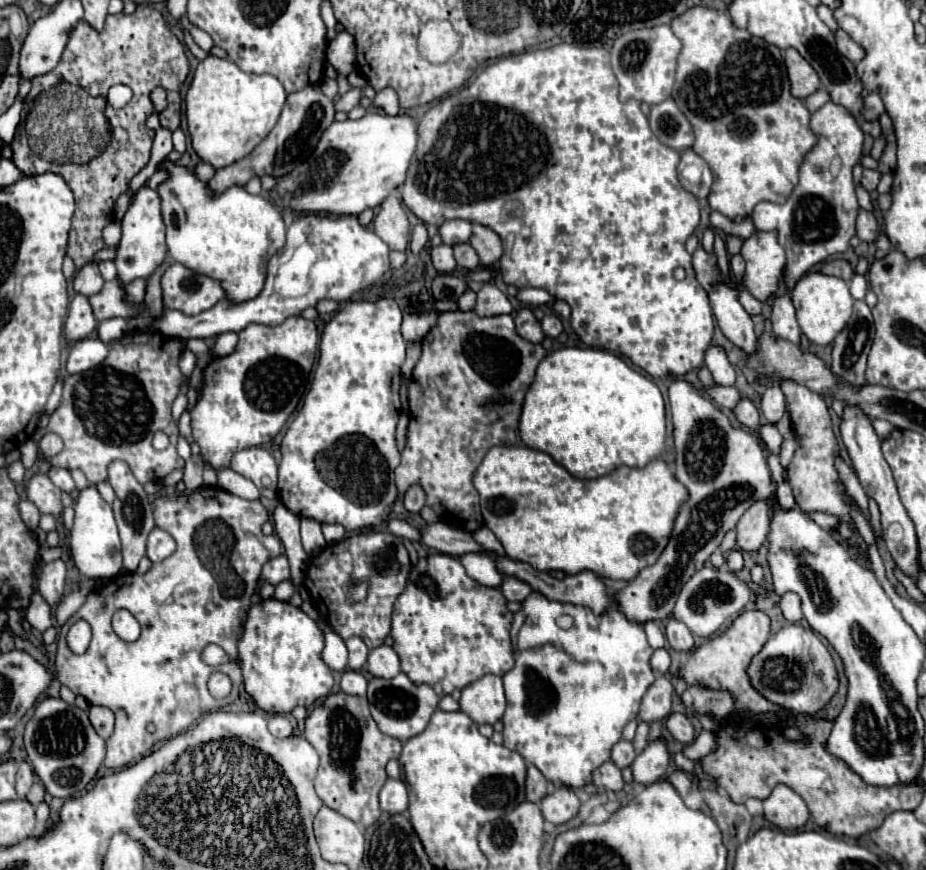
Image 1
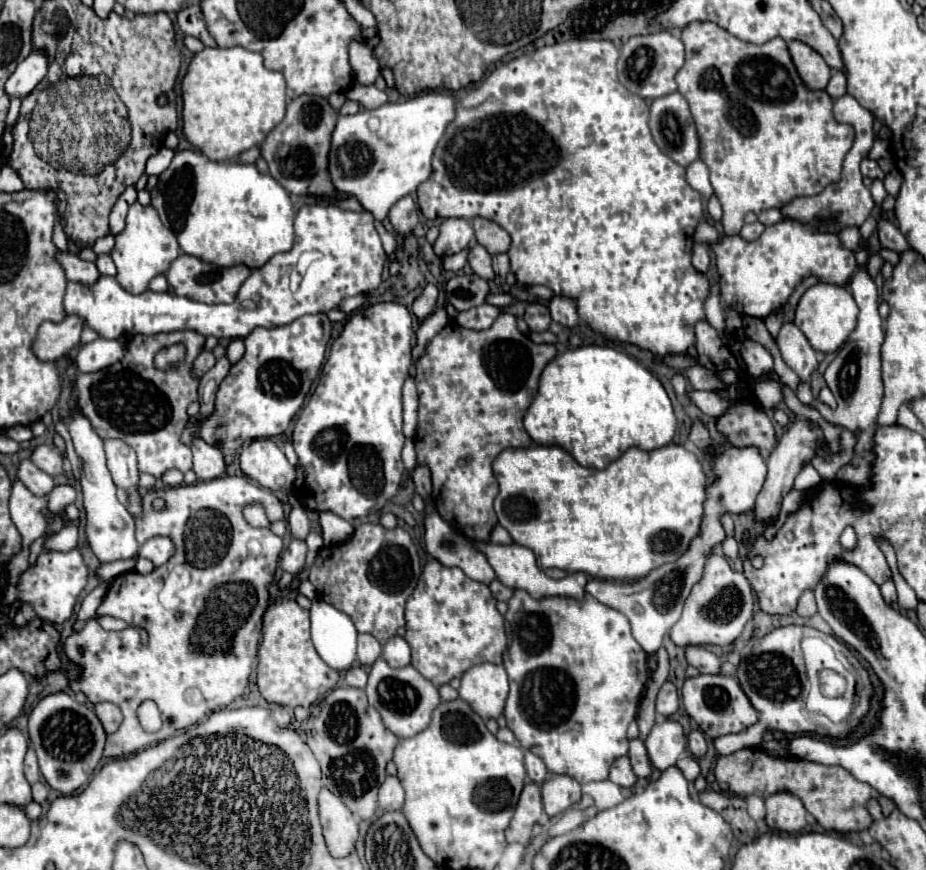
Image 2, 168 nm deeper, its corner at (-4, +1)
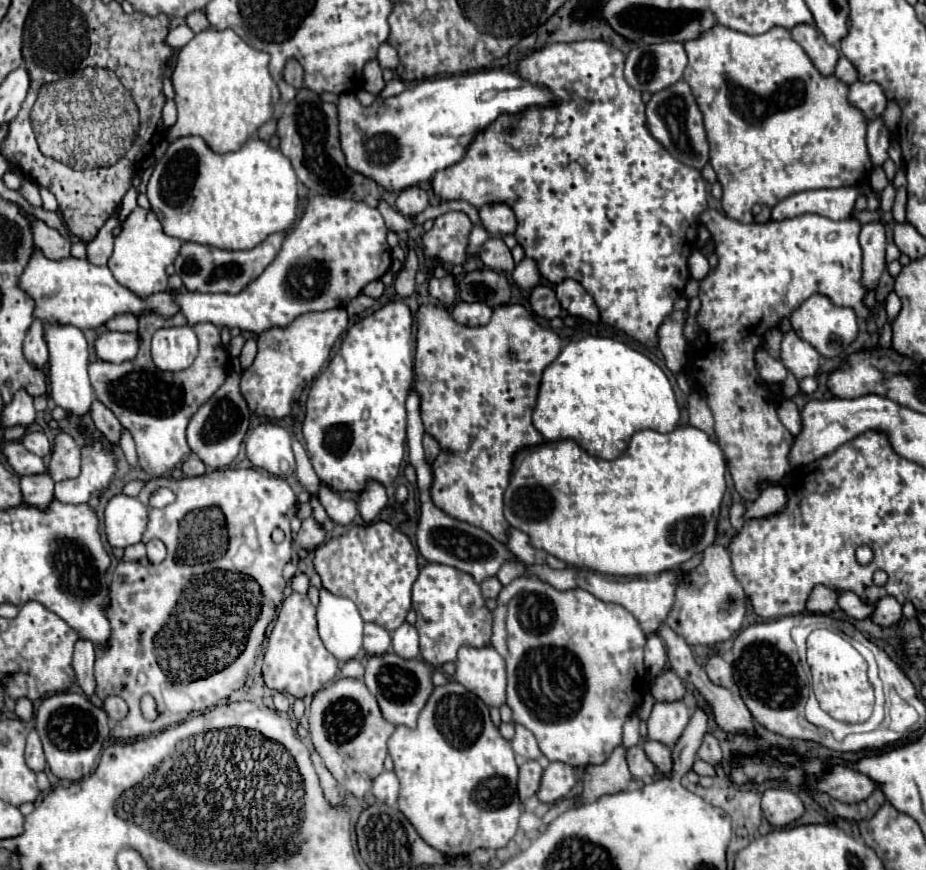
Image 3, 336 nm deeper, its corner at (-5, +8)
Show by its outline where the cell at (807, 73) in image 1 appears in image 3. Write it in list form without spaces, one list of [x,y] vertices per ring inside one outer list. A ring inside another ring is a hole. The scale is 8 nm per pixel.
[[[807,24],[795,26],[791,30],[791,36],[811,58],[811,62],[819,70],[819,74],[823,74],[823,76],[833,74],[835,64],[839,60],[839,52],[831,44],[827,44],[827,40],[823,38],[823,34],[817,28],[807,26]]]

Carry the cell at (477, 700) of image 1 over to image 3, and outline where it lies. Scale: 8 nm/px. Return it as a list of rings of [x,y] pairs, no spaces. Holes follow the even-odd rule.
[[[461,648],[457,656],[455,678],[487,706],[505,704],[505,660],[493,648]]]

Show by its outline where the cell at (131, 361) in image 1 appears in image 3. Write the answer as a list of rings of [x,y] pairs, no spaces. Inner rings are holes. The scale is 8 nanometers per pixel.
[[[149,314],[139,318],[139,352],[133,360],[111,364],[111,362],[91,362],[89,364],[89,378],[93,386],[95,398],[107,406],[113,414],[117,414],[117,420],[123,428],[127,428],[135,440],[137,456],[141,468],[149,476],[163,476],[171,472],[177,464],[181,464],[187,454],[191,454],[187,440],[185,440],[185,428],[195,414],[195,410],[211,398],[211,394],[223,384],[223,378],[227,374],[227,352],[221,348],[219,328],[215,324],[195,324],[193,330],[199,338],[199,354],[195,362],[181,372],[171,372],[171,386],[169,386],[169,374],[161,372],[149,352],[151,336],[159,328],[171,328],[171,326],[185,326],[187,320],[183,314],[177,314],[175,318],[159,318],[157,314]]]

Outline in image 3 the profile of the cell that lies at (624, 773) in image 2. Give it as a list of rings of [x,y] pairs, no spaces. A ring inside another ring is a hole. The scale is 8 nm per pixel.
[[[641,746],[627,748],[627,764],[629,764],[629,772],[633,774],[633,778],[643,780],[645,776],[655,774],[655,766],[651,762],[647,762],[647,756],[643,754]]]

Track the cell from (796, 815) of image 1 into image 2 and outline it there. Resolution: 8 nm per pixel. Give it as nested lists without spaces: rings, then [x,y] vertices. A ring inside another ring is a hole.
[[[786,791],[766,799],[766,823],[770,829],[796,833],[806,827],[806,809],[802,801]]]

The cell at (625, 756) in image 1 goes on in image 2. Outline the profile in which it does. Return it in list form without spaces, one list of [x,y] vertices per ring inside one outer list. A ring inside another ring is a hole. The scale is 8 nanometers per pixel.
[[[632,739],[630,741],[630,753],[628,753],[630,761],[632,761],[632,769],[638,777],[650,777],[654,767],[650,765],[650,759],[648,759],[648,753],[646,753],[646,747],[644,747],[644,741],[642,739]]]

